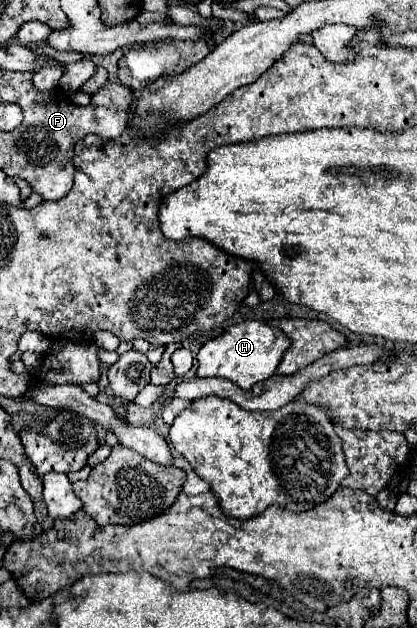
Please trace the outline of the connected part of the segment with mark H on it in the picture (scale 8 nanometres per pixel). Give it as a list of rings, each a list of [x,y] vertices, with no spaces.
[[[244,320],[240,324],[230,326],[224,334],[216,336],[214,340],[206,342],[198,352],[198,378],[212,378],[222,376],[226,380],[232,380],[244,390],[250,390],[256,382],[262,382],[270,378],[280,360],[282,354],[290,348],[290,338],[274,326],[262,322],[262,320]]]

